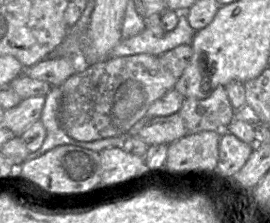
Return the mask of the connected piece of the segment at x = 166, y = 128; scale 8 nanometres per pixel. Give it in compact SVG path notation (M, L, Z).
M178 112L150 119L137 134L148 145L171 144L186 135L184 120Z

